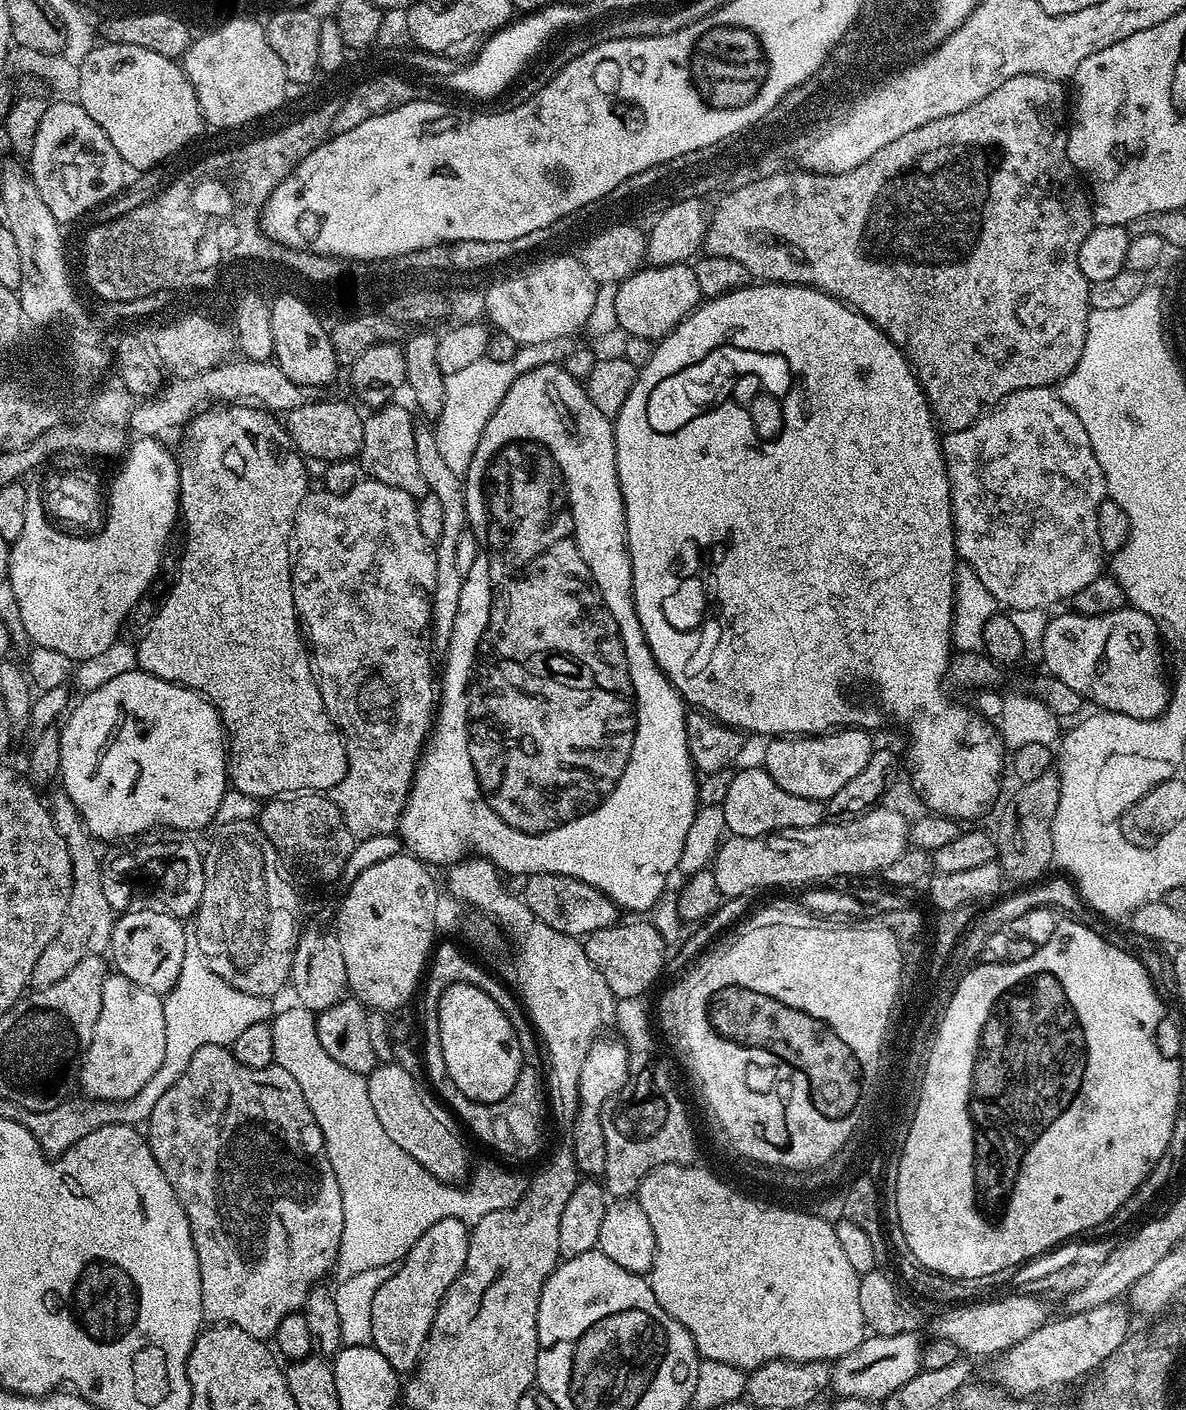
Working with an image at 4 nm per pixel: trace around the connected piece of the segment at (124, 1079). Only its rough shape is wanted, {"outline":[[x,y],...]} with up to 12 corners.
{"outline":[[109,974],[80,1068],[89,1100],[129,1100],[166,1058],[164,1002]]}

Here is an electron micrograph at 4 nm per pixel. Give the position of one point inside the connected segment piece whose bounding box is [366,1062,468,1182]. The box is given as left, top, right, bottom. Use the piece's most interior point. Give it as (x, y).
(416, 1121)

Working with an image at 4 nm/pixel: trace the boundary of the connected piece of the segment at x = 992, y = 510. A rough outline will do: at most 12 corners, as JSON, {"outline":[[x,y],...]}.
{"outline":[[1018,390],[943,437],[956,554],[997,605],[1106,568],[1078,414]]}

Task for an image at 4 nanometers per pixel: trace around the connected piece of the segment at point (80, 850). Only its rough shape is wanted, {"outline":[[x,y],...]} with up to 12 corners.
{"outline":[[62,790],[48,805],[70,851],[59,934],[32,965],[49,988],[111,947],[116,917],[95,841]]}

